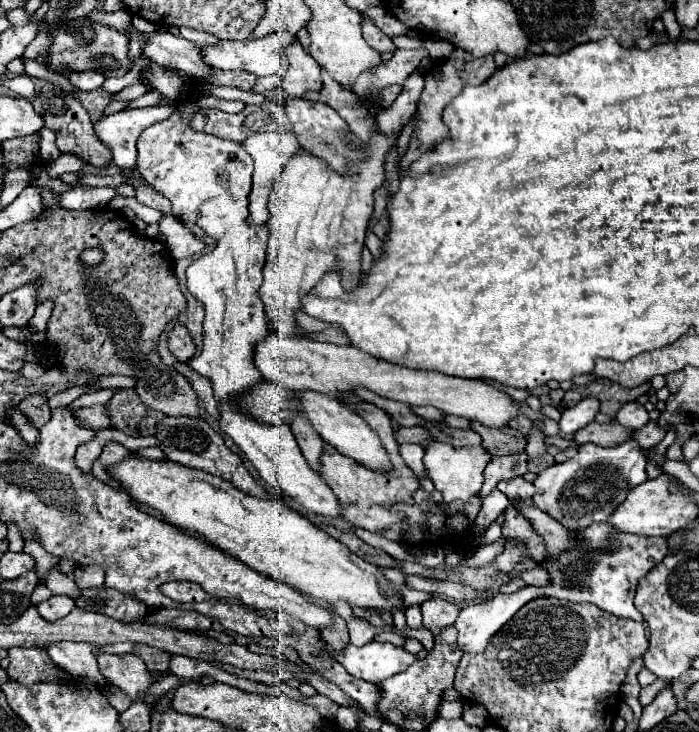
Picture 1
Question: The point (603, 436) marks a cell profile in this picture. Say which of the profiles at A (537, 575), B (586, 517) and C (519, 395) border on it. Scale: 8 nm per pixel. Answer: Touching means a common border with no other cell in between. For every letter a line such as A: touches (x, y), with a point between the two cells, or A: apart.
A: apart
B: touches (603, 445)
C: apart

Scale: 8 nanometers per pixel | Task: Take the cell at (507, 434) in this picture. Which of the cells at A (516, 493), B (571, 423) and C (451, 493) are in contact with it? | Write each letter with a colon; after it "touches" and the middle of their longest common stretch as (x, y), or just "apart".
A: apart
B: apart
C: touches (487, 449)

